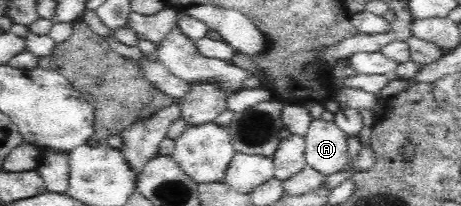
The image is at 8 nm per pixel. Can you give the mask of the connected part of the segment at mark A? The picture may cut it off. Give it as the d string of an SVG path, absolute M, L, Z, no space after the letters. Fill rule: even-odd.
M313 118L304 137L309 167L329 176L348 164L348 134L335 121Z

